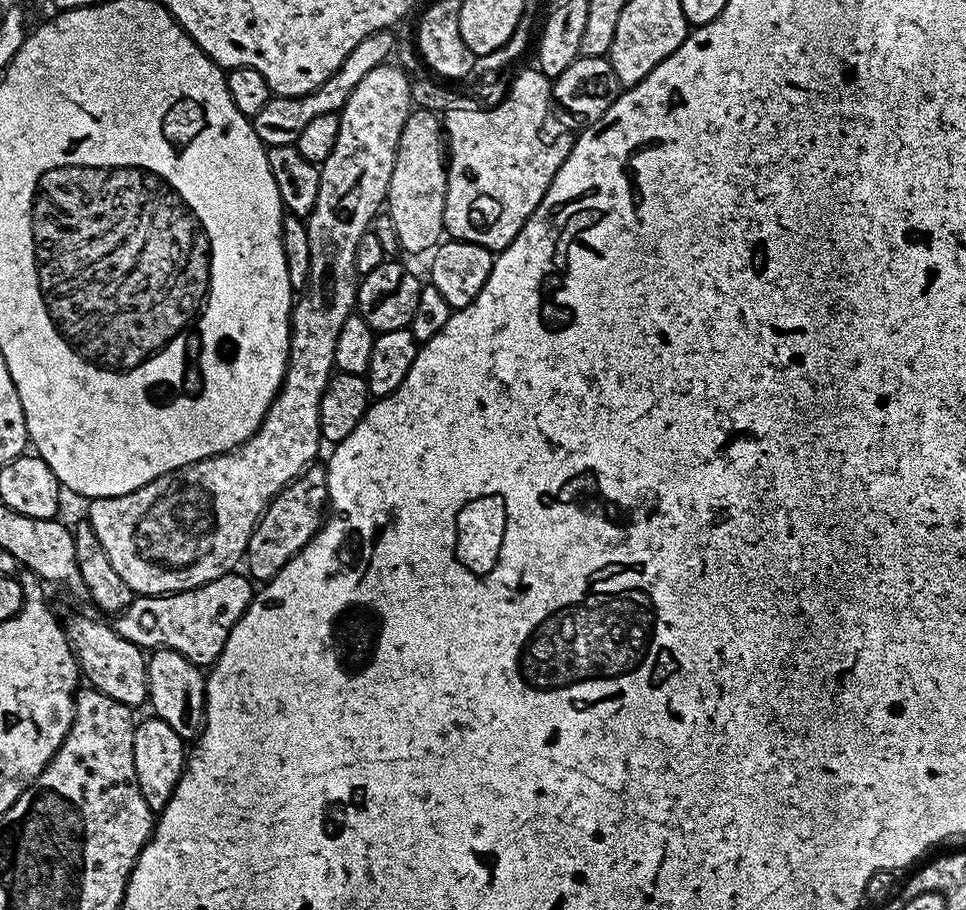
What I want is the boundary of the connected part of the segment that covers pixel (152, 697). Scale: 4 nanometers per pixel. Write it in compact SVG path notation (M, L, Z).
M157 648L147 657L148 662L148 699L152 704L151 711L174 734L178 734L186 742L199 740L206 726L206 672L203 667L190 662L178 650Z

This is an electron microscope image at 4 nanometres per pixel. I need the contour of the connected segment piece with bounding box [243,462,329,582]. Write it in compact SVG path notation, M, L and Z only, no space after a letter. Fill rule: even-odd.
M316 462L297 480L291 480L260 516L256 529L250 534L248 548L244 551L243 563L248 564L247 575L256 582L272 580L274 574L278 574L278 570L290 562L290 558L297 556L312 541L321 527L328 503L328 469L323 463Z

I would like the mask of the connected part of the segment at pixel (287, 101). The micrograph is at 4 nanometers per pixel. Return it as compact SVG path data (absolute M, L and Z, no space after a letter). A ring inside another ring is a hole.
M385 30L362 38L362 42L358 42L358 46L350 50L346 62L338 66L336 73L326 78L326 82L322 82L322 86L318 86L310 94L305 96L273 95L272 99L266 102L266 106L262 106L262 110L258 110L258 114L251 117L252 128L258 134L258 138L268 148L277 148L287 144L295 145L296 139L302 135L302 130L306 130L306 126L310 126L314 118L322 118L322 114L338 114L342 111L346 102L350 102L350 94L354 94L358 82L362 82L362 78L366 78L370 70L374 70L389 59L388 55L391 54L392 47L396 44L394 33L395 31Z

